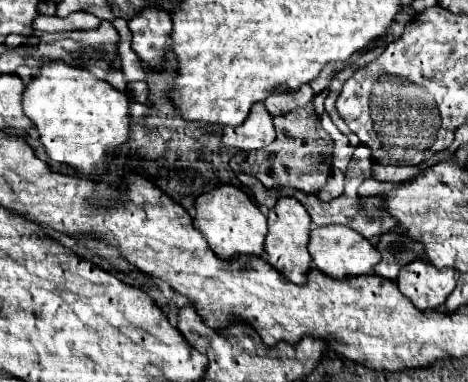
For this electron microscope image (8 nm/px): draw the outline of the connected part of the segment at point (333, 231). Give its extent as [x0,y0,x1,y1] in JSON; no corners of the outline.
[308,225,382,279]

